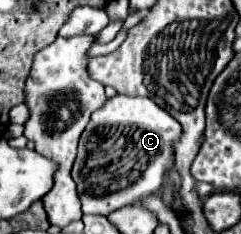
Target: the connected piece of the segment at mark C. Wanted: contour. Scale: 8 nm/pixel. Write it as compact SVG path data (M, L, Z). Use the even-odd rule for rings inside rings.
M116 94L96 110L80 136L72 166L84 214L104 214L132 204L160 188L164 172L174 166L172 142L180 138L180 124L150 98Z

